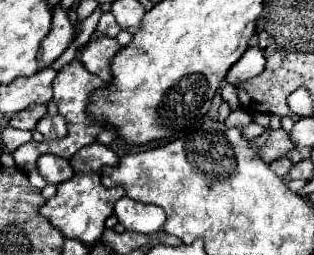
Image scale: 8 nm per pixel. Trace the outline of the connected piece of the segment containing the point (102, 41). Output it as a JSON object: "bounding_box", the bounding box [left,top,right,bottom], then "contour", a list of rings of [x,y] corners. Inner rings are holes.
{"bounding_box":[81,36,119,82],"contour":[[[95,36],[89,40],[89,44],[81,50],[81,62],[83,66],[103,78],[103,82],[109,82],[111,80],[111,74],[109,74],[109,64],[113,60],[113,56],[119,52],[119,44],[115,38],[107,38],[107,36]]]}

